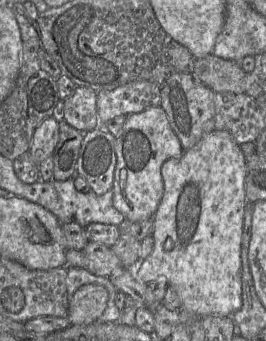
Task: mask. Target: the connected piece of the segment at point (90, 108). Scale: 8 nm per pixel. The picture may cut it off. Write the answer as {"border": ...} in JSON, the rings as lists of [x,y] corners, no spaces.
{"border":[[[76,87],[63,101],[64,121],[82,133],[99,128],[97,93],[86,87]]]}

